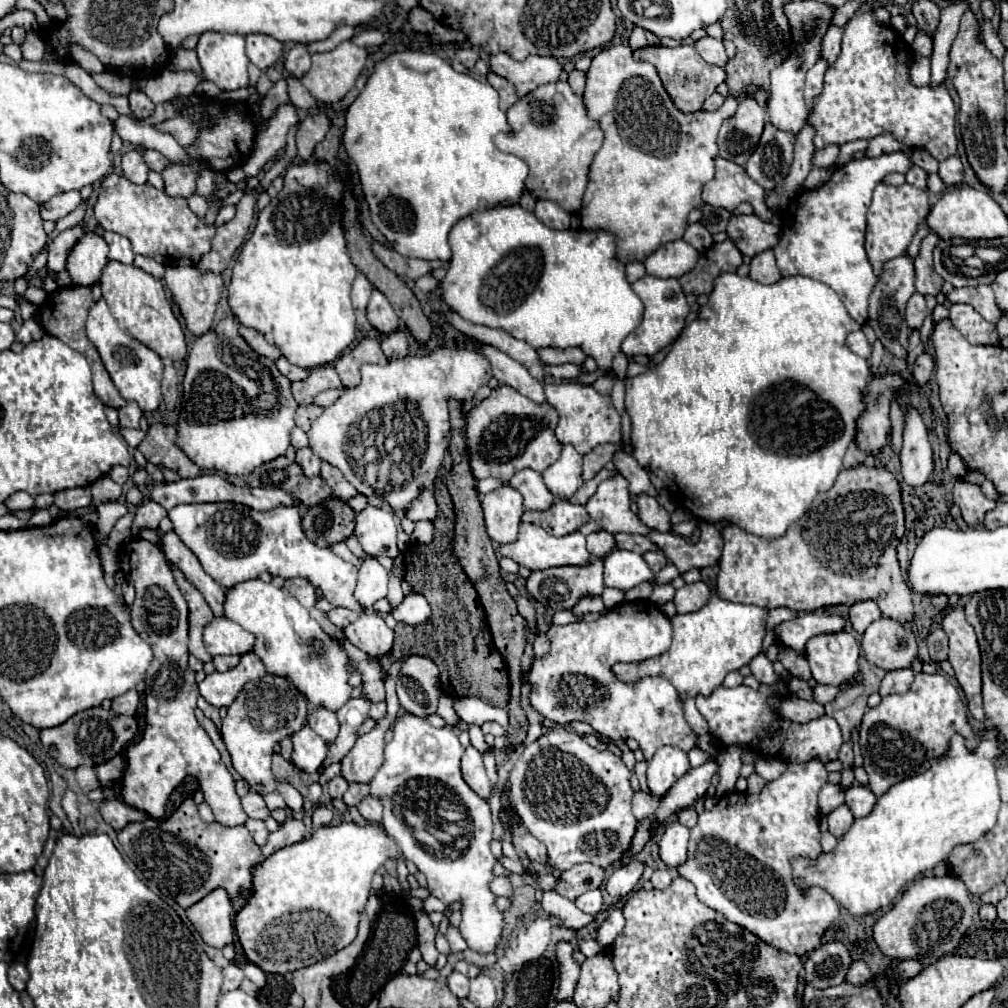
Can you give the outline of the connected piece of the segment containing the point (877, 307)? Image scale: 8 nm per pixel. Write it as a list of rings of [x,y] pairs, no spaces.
[[[908,255],[896,257],[886,261],[882,275],[878,277],[878,283],[874,285],[870,299],[868,299],[868,325],[874,329],[876,337],[882,341],[882,345],[894,353],[896,357],[906,357],[908,353],[908,337],[912,329],[902,321],[902,311],[906,307],[906,301],[914,295],[914,259]]]

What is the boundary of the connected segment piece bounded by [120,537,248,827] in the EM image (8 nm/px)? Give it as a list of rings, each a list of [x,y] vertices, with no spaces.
[[[132,539],[124,547],[124,563],[128,581],[134,583],[136,599],[130,607],[132,625],[138,635],[150,643],[154,659],[146,677],[145,706],[146,731],[140,743],[126,749],[126,769],[122,777],[120,797],[130,805],[154,819],[164,817],[164,805],[170,793],[180,785],[186,775],[194,775],[200,781],[204,800],[216,821],[224,827],[244,825],[248,815],[240,805],[240,797],[234,791],[234,779],[220,761],[220,753],[210,741],[208,733],[198,725],[194,711],[200,697],[194,681],[194,671],[188,667],[188,605],[178,585],[170,563],[158,545],[144,539]]]

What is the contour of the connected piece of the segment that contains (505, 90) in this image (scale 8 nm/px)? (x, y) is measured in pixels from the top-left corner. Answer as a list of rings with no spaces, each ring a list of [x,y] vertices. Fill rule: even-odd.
[[[488,73],[488,83],[500,93],[500,109],[502,111],[506,111],[510,105],[514,105],[518,101],[514,85],[510,81],[506,81],[504,77],[500,77],[496,73]]]

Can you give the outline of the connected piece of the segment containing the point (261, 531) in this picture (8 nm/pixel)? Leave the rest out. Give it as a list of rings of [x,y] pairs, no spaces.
[[[198,503],[176,505],[168,511],[176,535],[198,557],[204,571],[224,589],[234,583],[270,573],[272,577],[292,579],[304,577],[314,589],[322,591],[322,599],[334,607],[356,613],[364,609],[354,599],[358,567],[338,557],[332,547],[318,547],[306,539],[302,531],[302,507],[280,505],[268,511],[254,511],[238,503]]]

